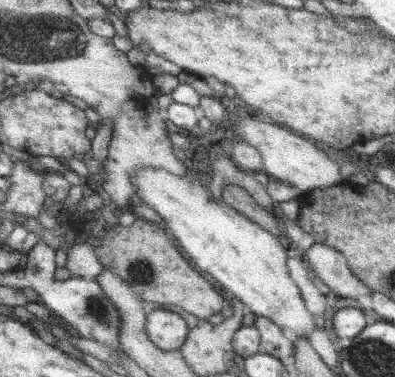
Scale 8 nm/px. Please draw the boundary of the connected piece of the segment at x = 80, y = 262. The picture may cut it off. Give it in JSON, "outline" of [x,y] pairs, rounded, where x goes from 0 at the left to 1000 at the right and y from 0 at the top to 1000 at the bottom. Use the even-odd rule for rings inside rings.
{"outline":[[[230,637],[177,653],[172,695],[165,708],[185,716],[197,735],[246,743],[263,721],[268,703],[256,692],[246,671],[246,653]]]}

